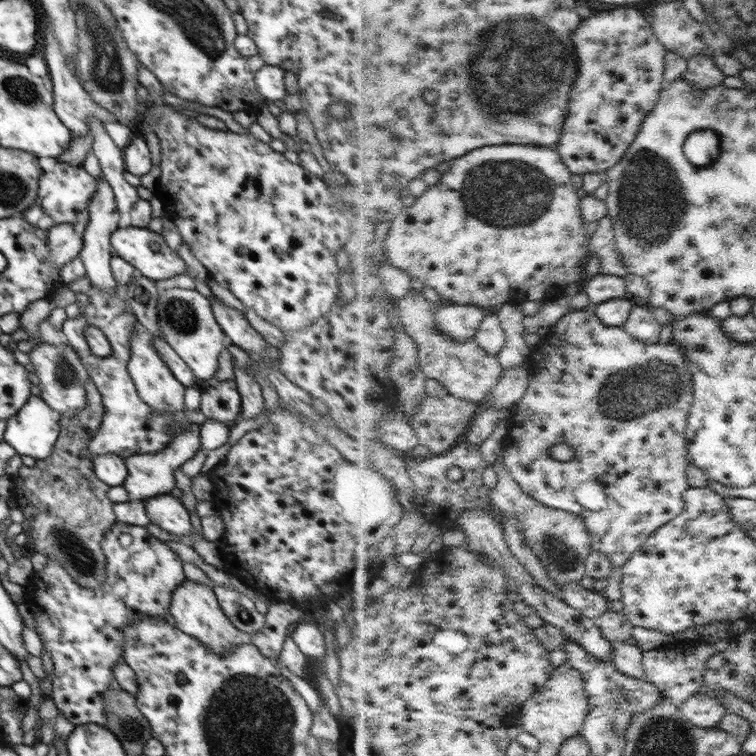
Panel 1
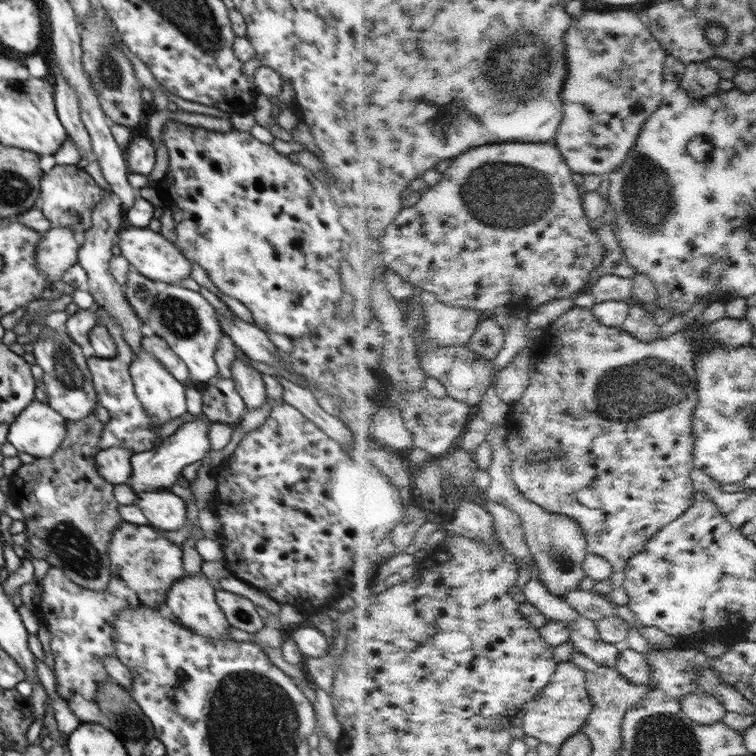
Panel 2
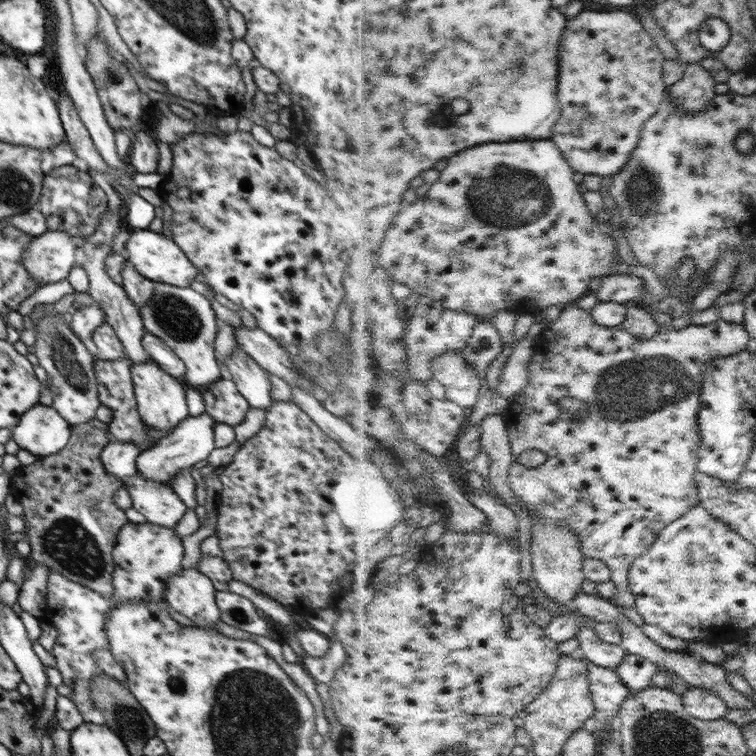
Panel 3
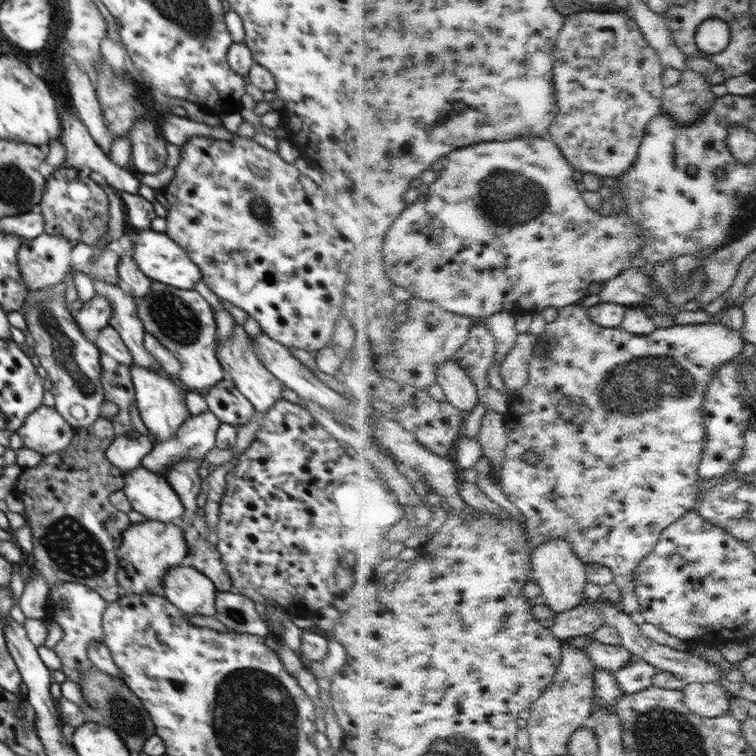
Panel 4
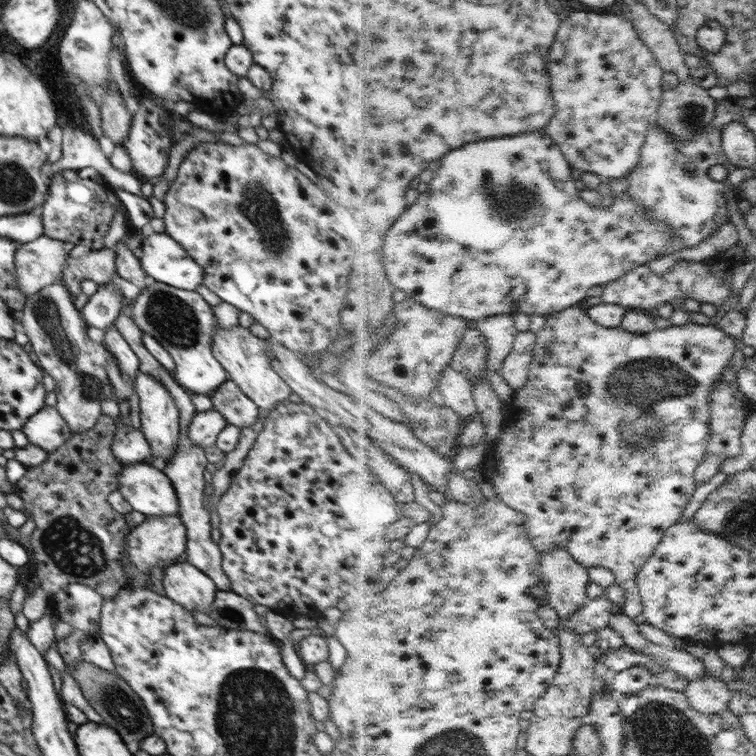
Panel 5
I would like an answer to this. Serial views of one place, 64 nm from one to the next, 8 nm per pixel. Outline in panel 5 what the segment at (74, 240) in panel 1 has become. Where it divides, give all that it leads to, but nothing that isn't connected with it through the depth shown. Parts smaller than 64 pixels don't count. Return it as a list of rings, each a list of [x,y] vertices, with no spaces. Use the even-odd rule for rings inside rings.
[[[46,235],[25,242],[15,252],[16,284],[22,294],[40,292],[62,277],[63,264],[68,258],[64,242]]]

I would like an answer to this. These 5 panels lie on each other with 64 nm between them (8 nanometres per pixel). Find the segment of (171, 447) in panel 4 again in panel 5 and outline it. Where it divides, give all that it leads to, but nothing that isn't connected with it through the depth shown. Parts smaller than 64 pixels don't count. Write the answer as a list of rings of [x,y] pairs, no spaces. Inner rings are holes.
[[[212,408],[206,412],[197,412],[188,429],[189,439],[195,445],[212,447],[217,442],[217,436],[226,428],[227,422],[222,413]]]

